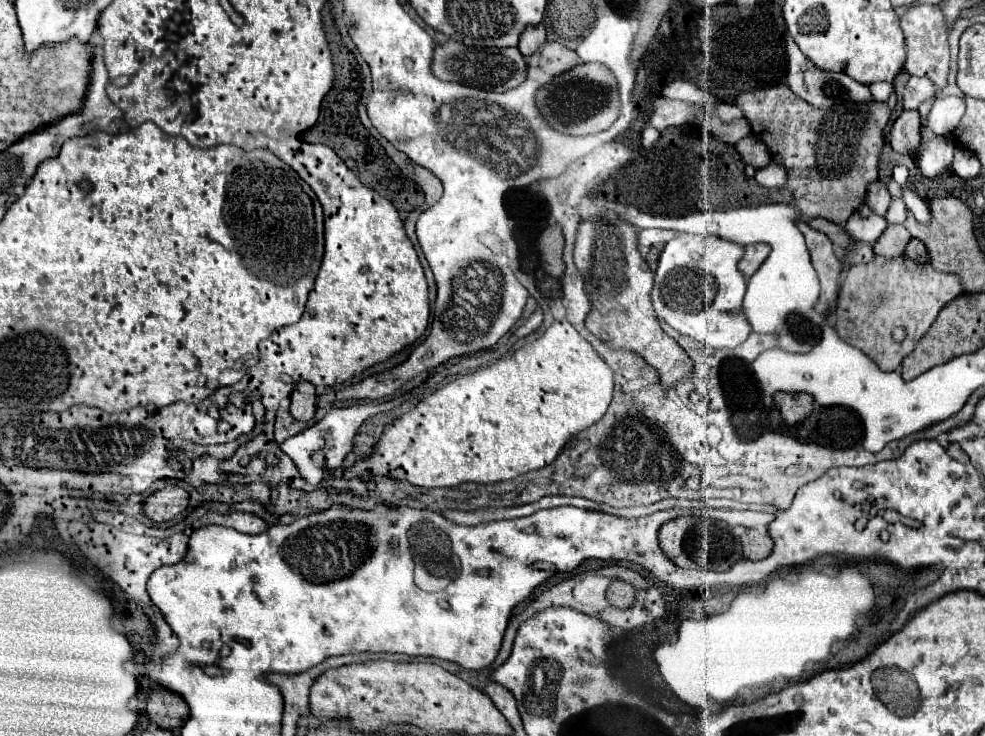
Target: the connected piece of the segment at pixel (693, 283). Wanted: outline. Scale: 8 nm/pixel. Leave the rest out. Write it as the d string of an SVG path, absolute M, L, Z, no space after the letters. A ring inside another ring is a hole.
M685 233L671 239L659 257L659 267L655 271L655 287L651 291L655 315L659 317L659 321L669 323L679 333L689 335L707 347L737 347L739 343L743 343L751 333L751 323L743 313L747 279L737 267L739 259L743 257L743 251L743 245L735 245L733 241L723 241L721 237L709 235Z

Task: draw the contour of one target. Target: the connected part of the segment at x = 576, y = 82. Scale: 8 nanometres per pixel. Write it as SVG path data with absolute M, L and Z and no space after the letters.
M581 63L555 77L537 91L537 105L551 127L569 135L589 135L611 127L619 117L619 89L615 75L599 63Z

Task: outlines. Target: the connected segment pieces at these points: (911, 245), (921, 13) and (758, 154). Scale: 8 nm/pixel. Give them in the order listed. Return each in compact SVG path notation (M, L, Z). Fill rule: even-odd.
M911 239L909 243L907 243L907 255L911 257L911 259L919 259L919 261L925 261L925 259L929 259L929 255L927 255L927 251L925 251L925 245L919 241L919 239Z
M917 5L911 7L903 17L901 17L901 29L905 33L905 43L907 43L907 61L905 61L905 71L909 75L917 77L929 77L935 85L945 87L947 83L947 73L949 73L949 43L947 43L947 23L937 9L937 5Z
M749 135L749 137L741 139L735 147L741 153L743 161L753 165L755 169L765 167L771 161L771 153L769 153L767 145L763 145L763 141L759 141L755 135Z

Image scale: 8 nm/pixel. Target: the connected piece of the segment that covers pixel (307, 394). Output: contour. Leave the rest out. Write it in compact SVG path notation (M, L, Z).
M299 381L295 383L295 389L291 391L291 415L299 421L309 421L315 415L315 387L313 383L307 381Z

